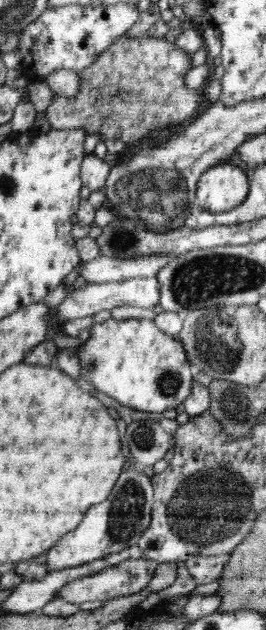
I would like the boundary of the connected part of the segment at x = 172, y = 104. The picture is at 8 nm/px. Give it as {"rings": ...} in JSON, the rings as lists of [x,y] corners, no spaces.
{"rings":[[[145,35],[135,39],[119,37],[91,66],[81,71],[81,85],[75,97],[61,97],[55,94],[54,100],[45,111],[50,127],[59,130],[83,128],[87,135],[100,133],[101,141],[119,139],[133,147],[153,133],[176,130],[185,124],[191,124],[205,109],[201,89],[196,91],[184,84],[183,77],[191,68],[191,55],[179,50],[175,41],[157,40]]]}

